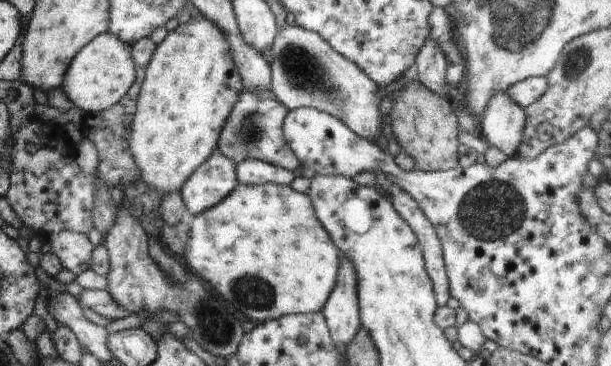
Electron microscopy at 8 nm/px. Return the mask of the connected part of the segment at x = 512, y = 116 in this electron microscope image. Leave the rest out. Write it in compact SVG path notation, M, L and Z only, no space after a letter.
M506 92L493 94L478 124L478 134L488 145L496 146L505 152L507 158L517 155L517 146L523 140L525 128L523 110Z

